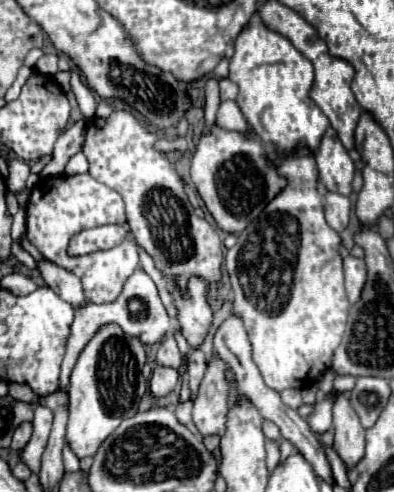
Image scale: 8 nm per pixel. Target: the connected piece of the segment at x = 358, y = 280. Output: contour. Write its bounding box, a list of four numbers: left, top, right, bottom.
[343,256,367,303]

